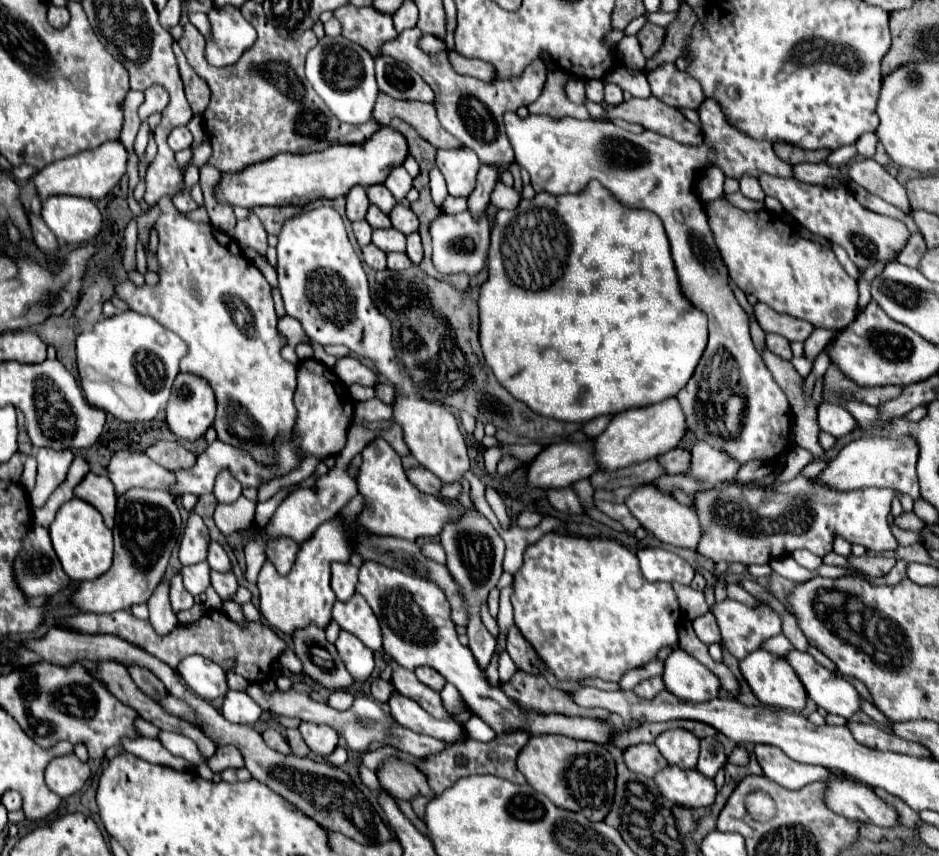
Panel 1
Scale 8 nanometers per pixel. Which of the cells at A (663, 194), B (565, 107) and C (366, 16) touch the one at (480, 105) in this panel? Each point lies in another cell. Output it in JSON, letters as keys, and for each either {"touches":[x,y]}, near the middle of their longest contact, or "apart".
{"A":{"touches":[507,134]},"B":{"touches":[542,90]},"C":{"touches":[386,43]}}

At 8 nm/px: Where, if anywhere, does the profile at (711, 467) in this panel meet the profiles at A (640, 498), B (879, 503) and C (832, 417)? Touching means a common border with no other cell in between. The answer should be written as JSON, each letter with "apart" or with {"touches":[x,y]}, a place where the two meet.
{"A":{"touches":[661,490]},"B":{"touches":[713,486]},"C":"apart"}

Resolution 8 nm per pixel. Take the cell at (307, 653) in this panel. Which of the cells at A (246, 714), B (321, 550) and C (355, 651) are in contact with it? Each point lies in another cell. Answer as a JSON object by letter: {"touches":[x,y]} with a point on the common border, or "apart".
{"A":"apart","B":{"touches":[307,626]},"C":{"touches":[345,664]}}

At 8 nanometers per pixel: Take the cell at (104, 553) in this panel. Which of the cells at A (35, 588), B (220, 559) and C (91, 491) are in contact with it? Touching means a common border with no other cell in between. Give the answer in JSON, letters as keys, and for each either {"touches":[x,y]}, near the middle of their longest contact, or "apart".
{"A":{"touches":[57,556]},"B":"apart","C":{"touches":[95,509]}}

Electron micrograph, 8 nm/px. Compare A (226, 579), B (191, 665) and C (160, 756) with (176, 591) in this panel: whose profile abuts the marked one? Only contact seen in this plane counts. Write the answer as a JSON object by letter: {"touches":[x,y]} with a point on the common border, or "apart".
{"A":"apart","B":"apart","C":"apart"}

